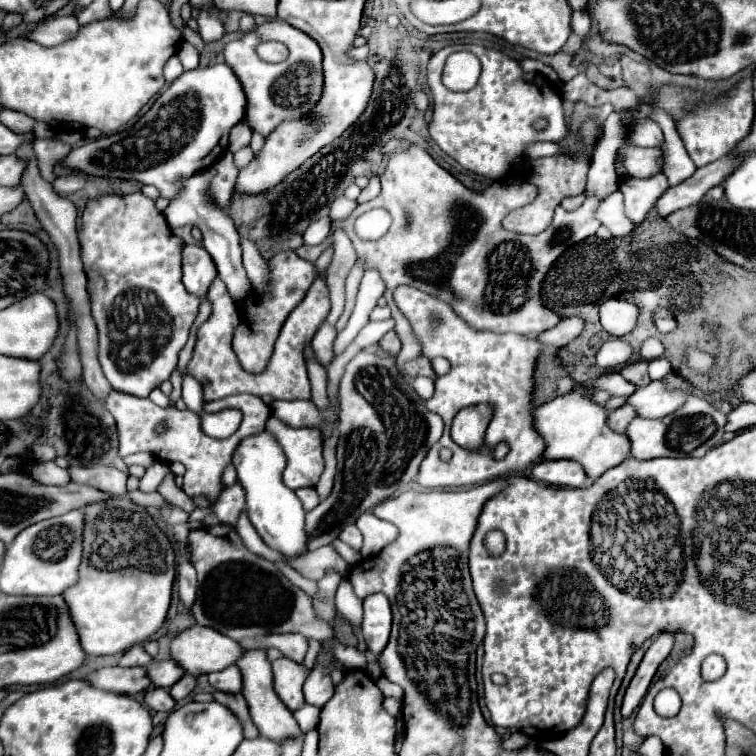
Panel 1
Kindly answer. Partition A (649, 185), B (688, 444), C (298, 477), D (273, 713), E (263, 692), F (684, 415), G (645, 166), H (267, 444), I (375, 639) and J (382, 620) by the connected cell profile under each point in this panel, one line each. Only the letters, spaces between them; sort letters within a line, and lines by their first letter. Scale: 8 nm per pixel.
A
B F
C
D E
G
H
I J

